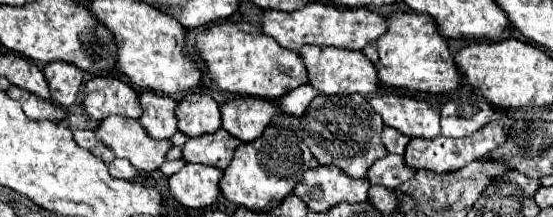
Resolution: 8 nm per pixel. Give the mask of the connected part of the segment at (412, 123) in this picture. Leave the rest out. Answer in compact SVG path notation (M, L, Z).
M402 94L373 96L369 104L383 116L383 122L409 138L439 136L439 108Z

